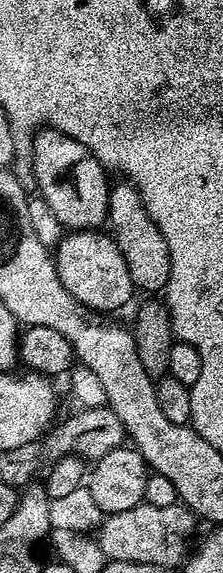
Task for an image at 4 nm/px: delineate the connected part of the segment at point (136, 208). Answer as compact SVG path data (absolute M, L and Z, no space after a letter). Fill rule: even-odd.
M119 180L116 186L114 183L110 187L110 191L106 225L111 237L115 239L117 248L121 248L121 256L125 256L125 268L129 268L133 284L140 291L162 291L166 287L171 271L169 244L165 244L165 236L161 236L157 224L153 224L141 196L130 182Z

